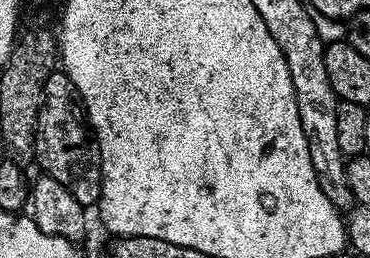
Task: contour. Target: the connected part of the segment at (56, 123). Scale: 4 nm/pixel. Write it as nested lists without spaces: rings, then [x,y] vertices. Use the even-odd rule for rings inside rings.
[[[52,77],[47,80],[47,94],[39,114],[39,129],[35,133],[35,163],[44,175],[53,177],[85,209],[98,204],[103,184],[103,158],[99,152],[99,140],[85,122],[85,108],[71,80]]]

